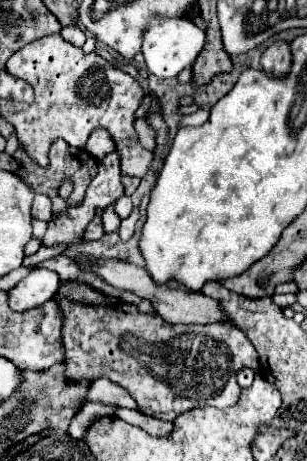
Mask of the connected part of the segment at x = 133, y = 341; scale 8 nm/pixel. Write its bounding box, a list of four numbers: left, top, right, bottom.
[55,295,259,421]

